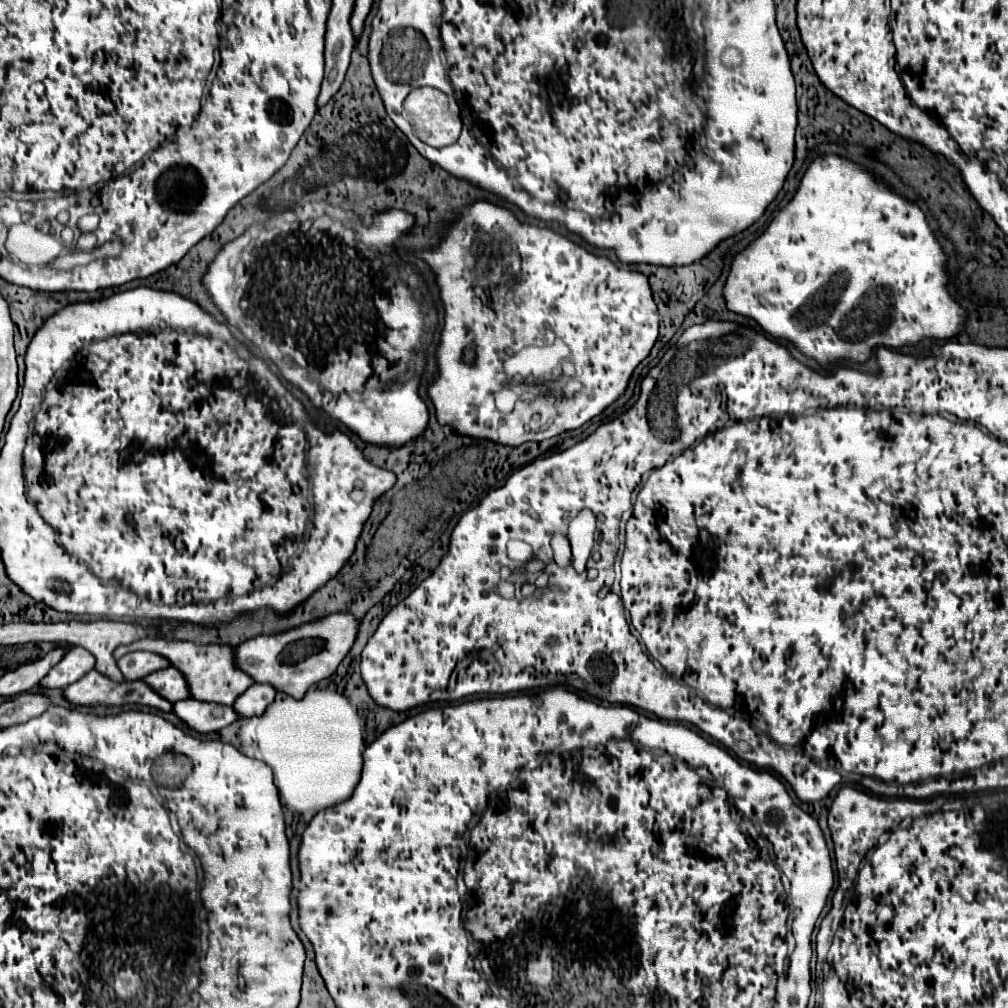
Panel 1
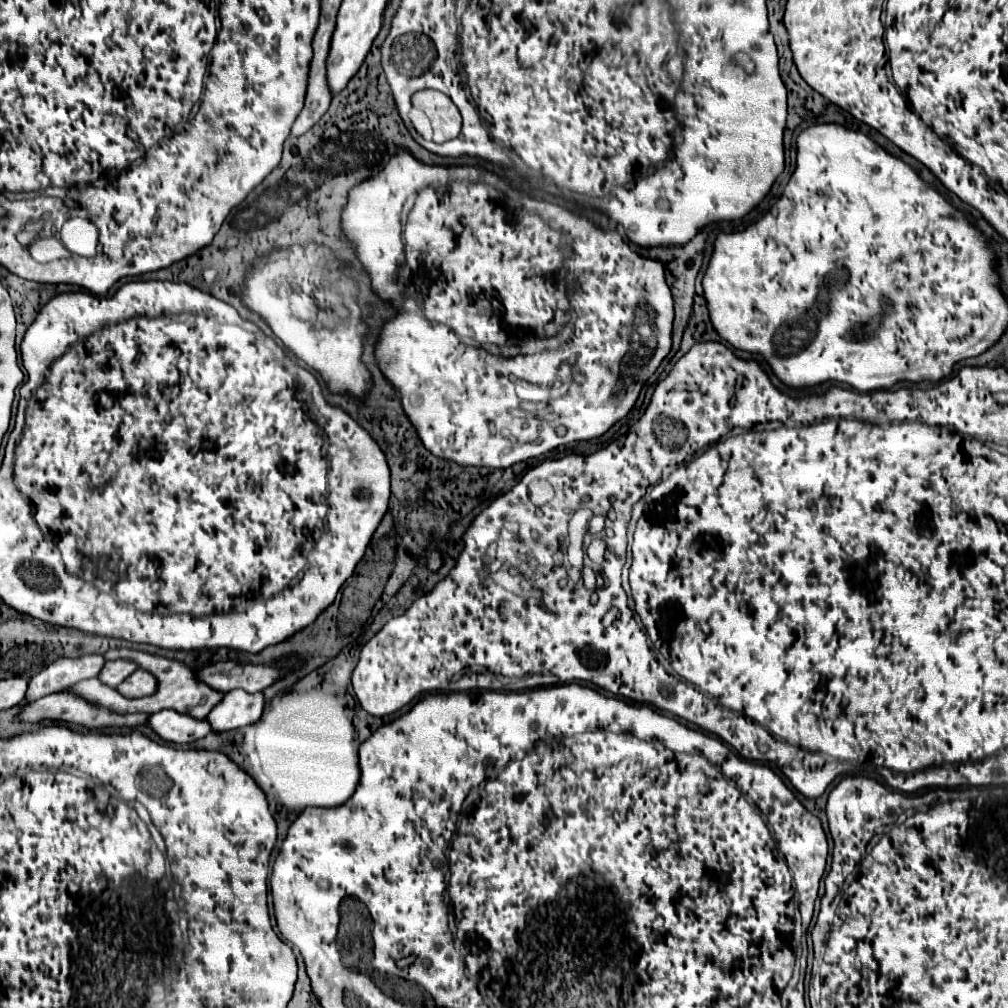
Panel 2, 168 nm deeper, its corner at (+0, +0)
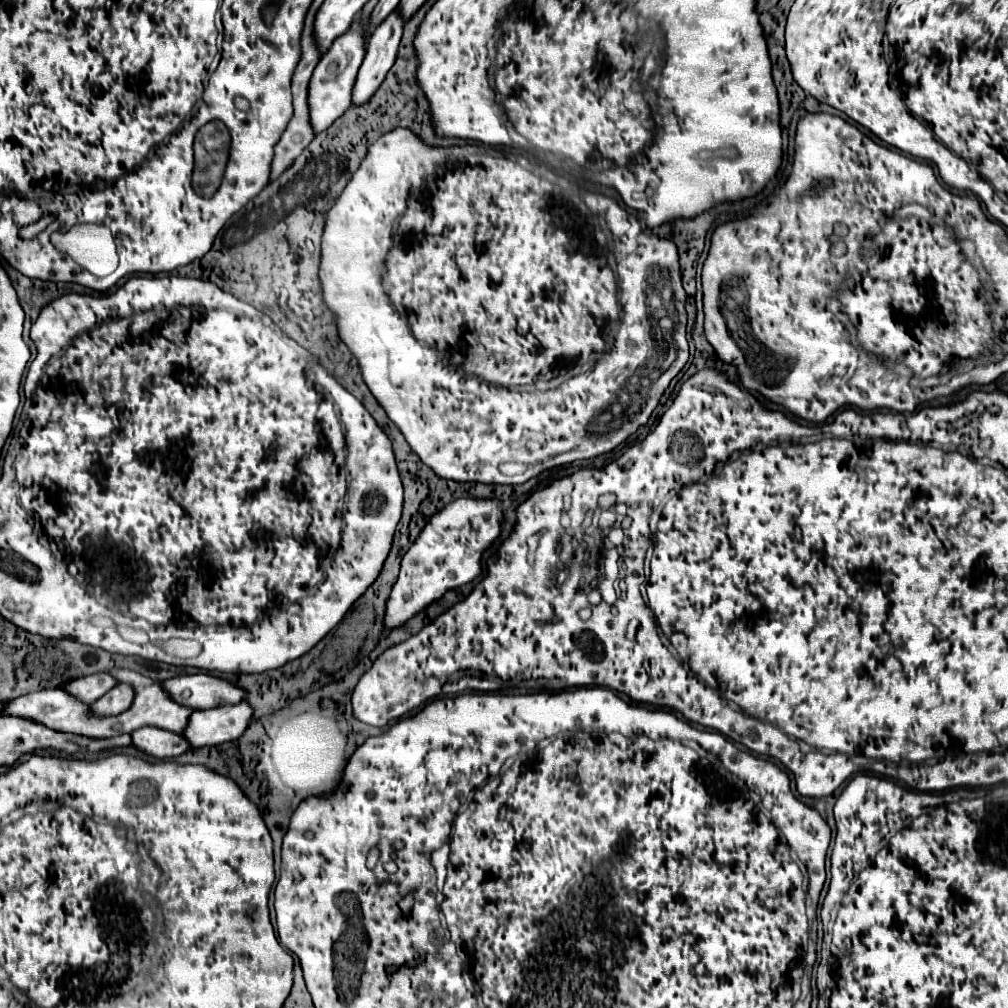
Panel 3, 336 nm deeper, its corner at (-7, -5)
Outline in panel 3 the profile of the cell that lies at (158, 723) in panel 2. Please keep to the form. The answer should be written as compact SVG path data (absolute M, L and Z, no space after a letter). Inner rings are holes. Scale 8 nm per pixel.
M144 726L136 732L132 732L132 746L138 748L140 752L160 758L160 760L174 758L174 756L180 756L182 752L190 750L190 744L184 740L182 734L166 732L166 730L152 728L152 726Z

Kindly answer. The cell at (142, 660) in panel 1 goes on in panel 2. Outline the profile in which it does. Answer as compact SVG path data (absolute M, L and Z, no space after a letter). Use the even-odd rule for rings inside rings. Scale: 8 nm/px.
M119 659L119 661L107 661L105 667L99 673L99 679L105 685L109 685L109 687L117 687L119 683L123 683L137 669L139 667L133 661L123 661L123 659Z

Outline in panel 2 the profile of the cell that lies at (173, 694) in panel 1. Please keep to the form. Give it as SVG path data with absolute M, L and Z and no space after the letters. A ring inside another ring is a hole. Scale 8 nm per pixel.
M137 669L133 675L129 675L121 685L117 685L119 693L135 699L135 697L149 697L151 693L155 693L155 677L151 677L151 673Z

